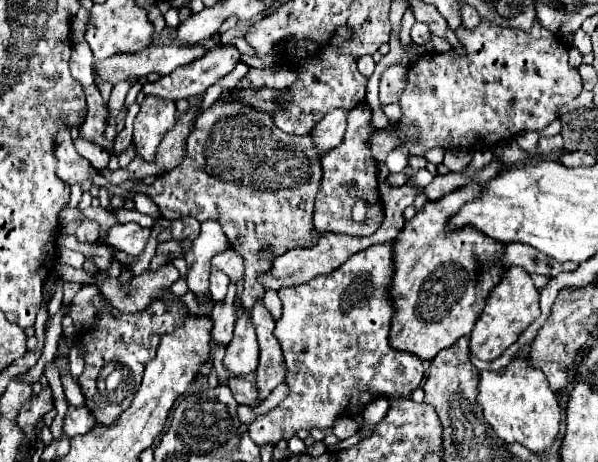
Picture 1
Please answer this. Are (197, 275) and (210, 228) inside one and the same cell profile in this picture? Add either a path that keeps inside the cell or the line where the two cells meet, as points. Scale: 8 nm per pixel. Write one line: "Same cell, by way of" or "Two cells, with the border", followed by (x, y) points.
Same cell, by way of (204, 252)

